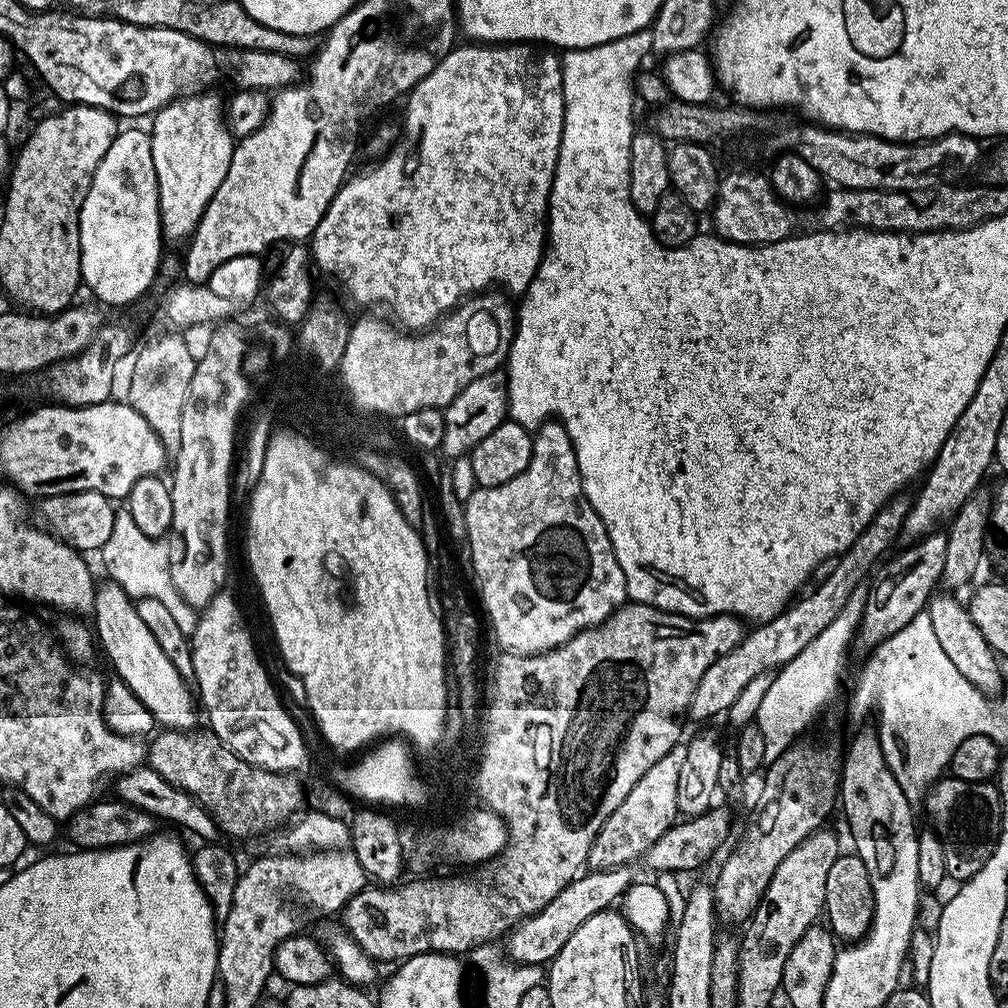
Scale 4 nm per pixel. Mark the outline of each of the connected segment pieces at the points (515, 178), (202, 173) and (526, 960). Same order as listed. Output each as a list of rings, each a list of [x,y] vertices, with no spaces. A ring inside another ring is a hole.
[[[479,42],[465,43],[465,48],[461,46],[453,47],[451,52],[446,54],[446,58],[442,58],[438,62],[438,66],[434,66],[434,70],[430,70],[430,74],[426,74],[426,78],[422,78],[408,93],[404,108],[404,137],[397,139],[391,145],[390,151],[385,155],[381,164],[373,166],[369,172],[364,172],[361,176],[353,175],[344,181],[343,186],[338,190],[338,194],[334,198],[334,202],[330,202],[330,206],[326,210],[326,214],[322,218],[322,222],[318,222],[318,226],[312,231],[310,237],[310,260],[313,265],[316,264],[328,276],[333,276],[338,283],[344,287],[344,292],[357,304],[360,308],[376,308],[381,304],[384,308],[389,308],[396,315],[396,320],[401,329],[404,330],[428,330],[433,327],[441,318],[448,315],[453,308],[457,307],[461,302],[477,295],[487,293],[495,284],[504,284],[503,291],[516,292],[522,294],[530,286],[530,282],[534,278],[534,274],[540,268],[540,260],[544,256],[546,247],[546,221],[548,218],[548,199],[550,198],[550,190],[554,182],[554,170],[558,166],[558,154],[560,153],[560,143],[562,142],[562,130],[564,129],[564,95],[562,94],[562,70],[560,69],[560,56],[555,51],[549,50],[544,46],[534,44],[481,44]]]
[[[212,94],[182,96],[179,100],[172,100],[150,120],[150,154],[154,158],[154,174],[158,178],[160,235],[167,243],[169,240],[172,244],[183,245],[191,241],[206,206],[210,206],[210,198],[218,194],[218,186],[222,186],[222,178],[226,178],[226,170],[230,170],[234,137],[226,125],[226,108],[222,100],[220,104],[218,97],[208,95]]]
[[[625,866],[622,868],[611,868],[602,872],[589,871],[581,874],[572,880],[538,914],[534,914],[529,920],[522,920],[515,928],[512,929],[507,937],[506,952],[511,959],[519,964],[534,964],[537,966],[547,965],[566,946],[566,942],[586,918],[594,918],[594,914],[609,911],[624,895],[625,890],[634,883],[632,876],[633,869]]]

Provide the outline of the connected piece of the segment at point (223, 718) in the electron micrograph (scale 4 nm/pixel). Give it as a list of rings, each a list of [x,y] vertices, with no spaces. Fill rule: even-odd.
[[[221,590],[199,613],[190,643],[191,679],[196,680],[194,688],[203,715],[208,715],[211,733],[238,758],[262,771],[300,774],[308,764],[309,745],[288,713],[285,701],[280,701],[244,625],[244,616],[228,590]]]

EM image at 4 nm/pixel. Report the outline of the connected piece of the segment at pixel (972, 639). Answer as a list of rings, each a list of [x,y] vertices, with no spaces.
[[[933,595],[928,601],[926,609],[927,627],[934,630],[942,650],[950,657],[950,662],[954,662],[954,667],[962,674],[962,678],[966,678],[974,687],[986,694],[999,693],[996,691],[1004,684],[1004,676],[1000,673],[1001,661],[986,642],[986,638],[982,638],[982,630],[978,630],[978,626],[974,626],[974,618],[970,618],[967,607],[963,603],[959,604],[952,597],[955,595],[940,595]]]

